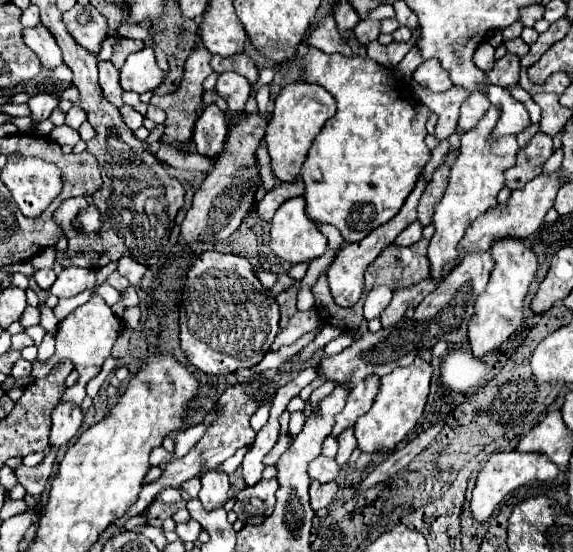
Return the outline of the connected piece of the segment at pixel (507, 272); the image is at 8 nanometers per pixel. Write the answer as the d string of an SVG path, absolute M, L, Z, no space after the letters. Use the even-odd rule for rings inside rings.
M499 238L491 244L489 254L495 260L495 266L485 292L475 300L475 312L467 324L469 344L475 358L499 348L513 332L519 330L523 324L523 298L527 296L527 288L537 272L537 256L521 238Z

